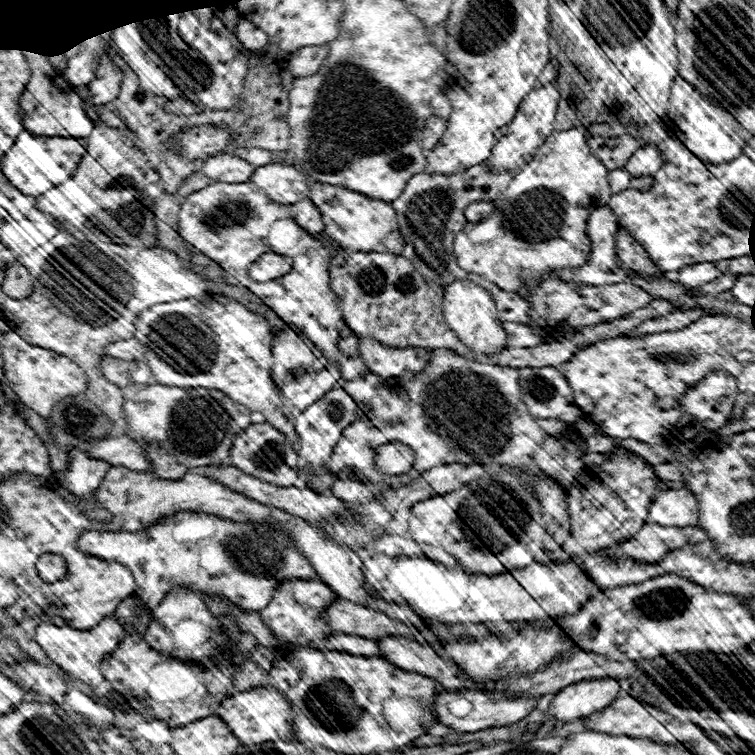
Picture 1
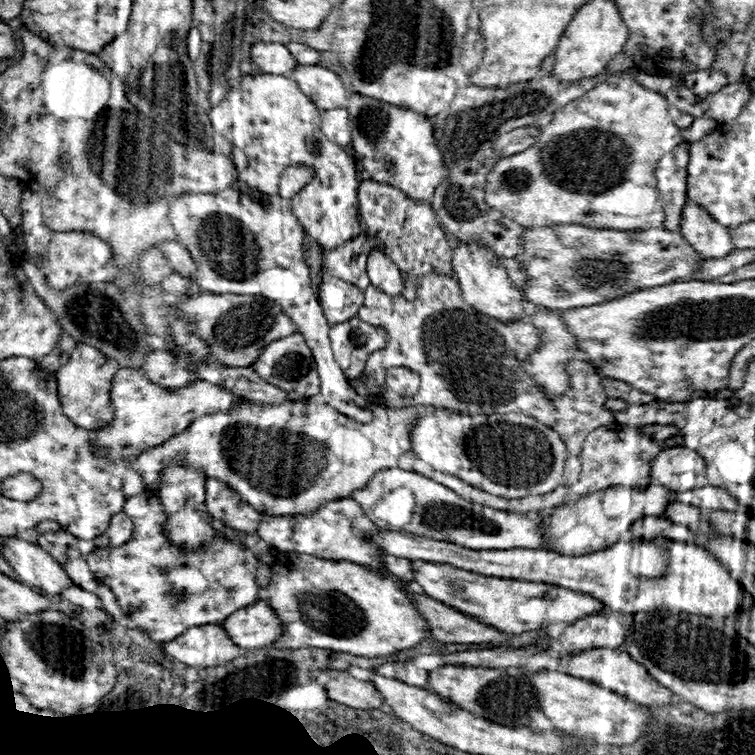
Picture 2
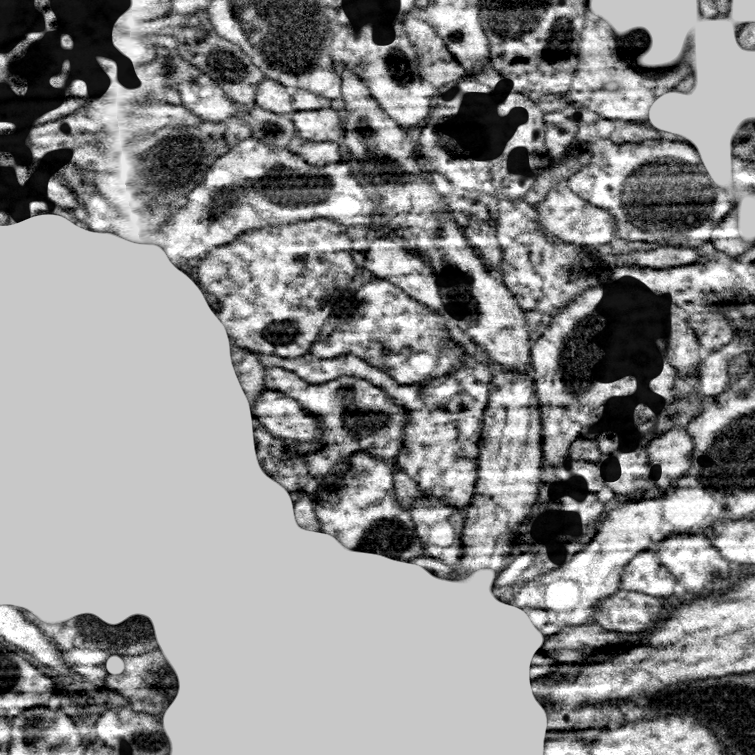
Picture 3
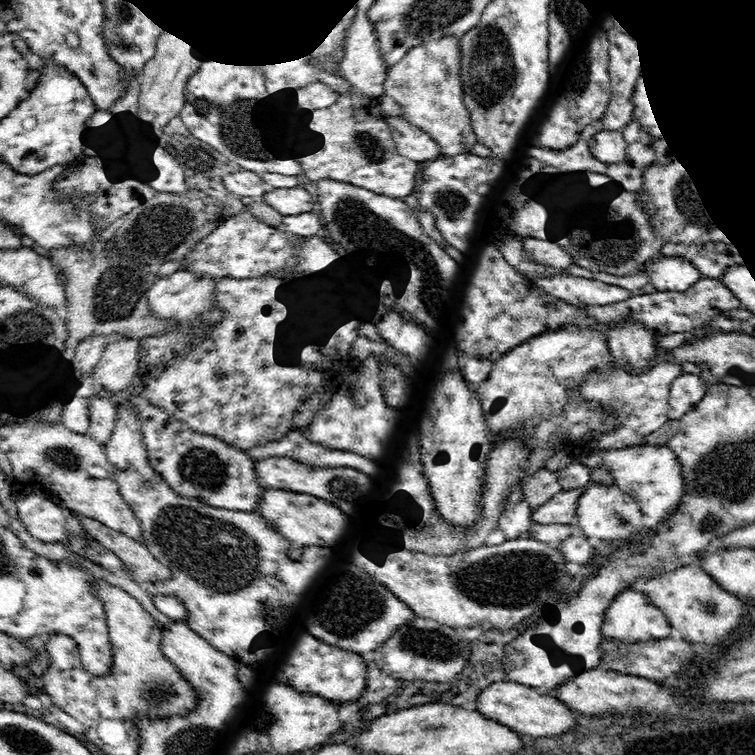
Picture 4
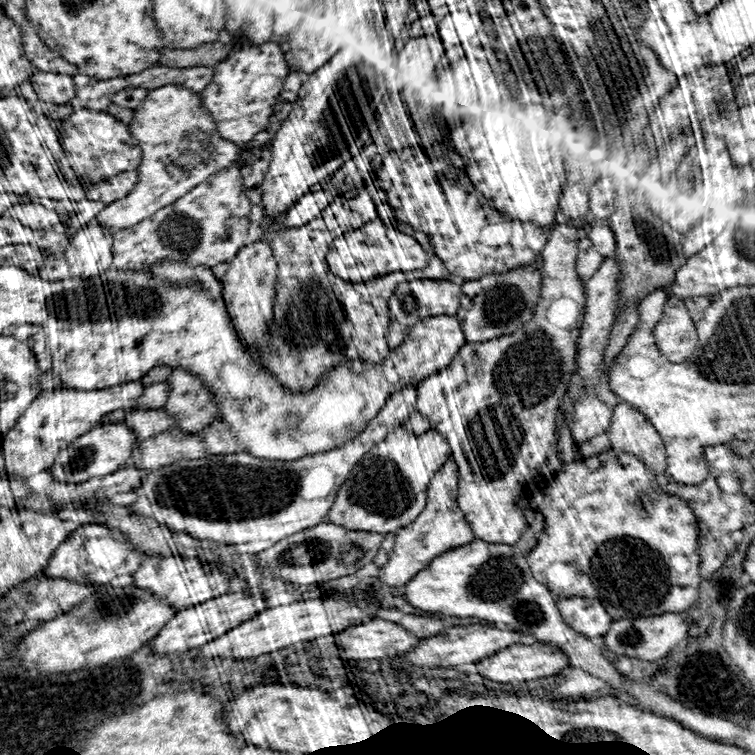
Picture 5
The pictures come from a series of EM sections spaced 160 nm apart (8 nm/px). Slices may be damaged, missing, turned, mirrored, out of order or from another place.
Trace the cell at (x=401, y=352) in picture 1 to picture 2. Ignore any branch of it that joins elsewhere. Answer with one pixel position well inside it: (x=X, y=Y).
(x=383, y=274)

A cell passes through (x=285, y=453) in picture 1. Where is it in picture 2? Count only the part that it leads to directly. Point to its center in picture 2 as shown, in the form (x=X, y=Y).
(x=288, y=362)

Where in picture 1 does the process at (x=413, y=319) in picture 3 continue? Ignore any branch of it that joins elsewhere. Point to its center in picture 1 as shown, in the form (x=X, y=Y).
(x=303, y=375)

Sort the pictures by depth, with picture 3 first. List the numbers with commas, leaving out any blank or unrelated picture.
3, 4, 5, 2, 1

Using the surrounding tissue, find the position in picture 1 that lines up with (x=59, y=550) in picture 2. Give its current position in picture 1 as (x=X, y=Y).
(x=51, y=646)

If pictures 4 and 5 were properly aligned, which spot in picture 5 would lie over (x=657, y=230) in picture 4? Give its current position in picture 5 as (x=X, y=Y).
(x=28, y=166)

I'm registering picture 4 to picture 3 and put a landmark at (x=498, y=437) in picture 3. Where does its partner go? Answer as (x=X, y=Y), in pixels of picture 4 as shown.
(x=441, y=487)

